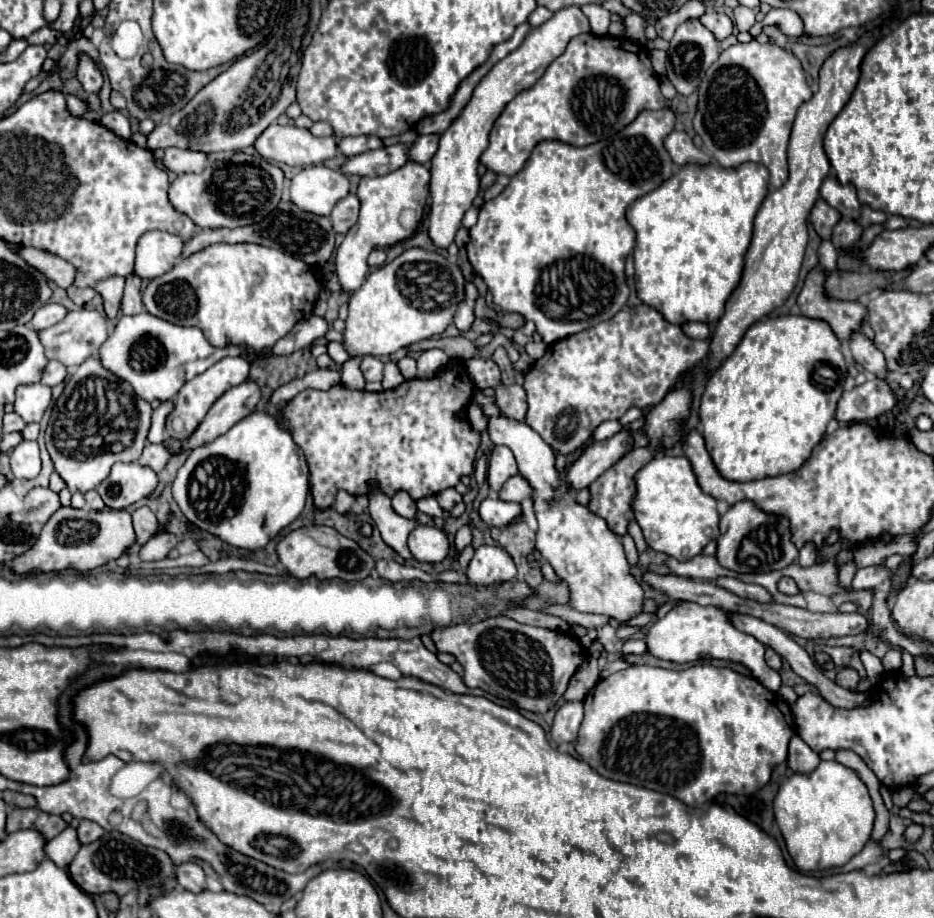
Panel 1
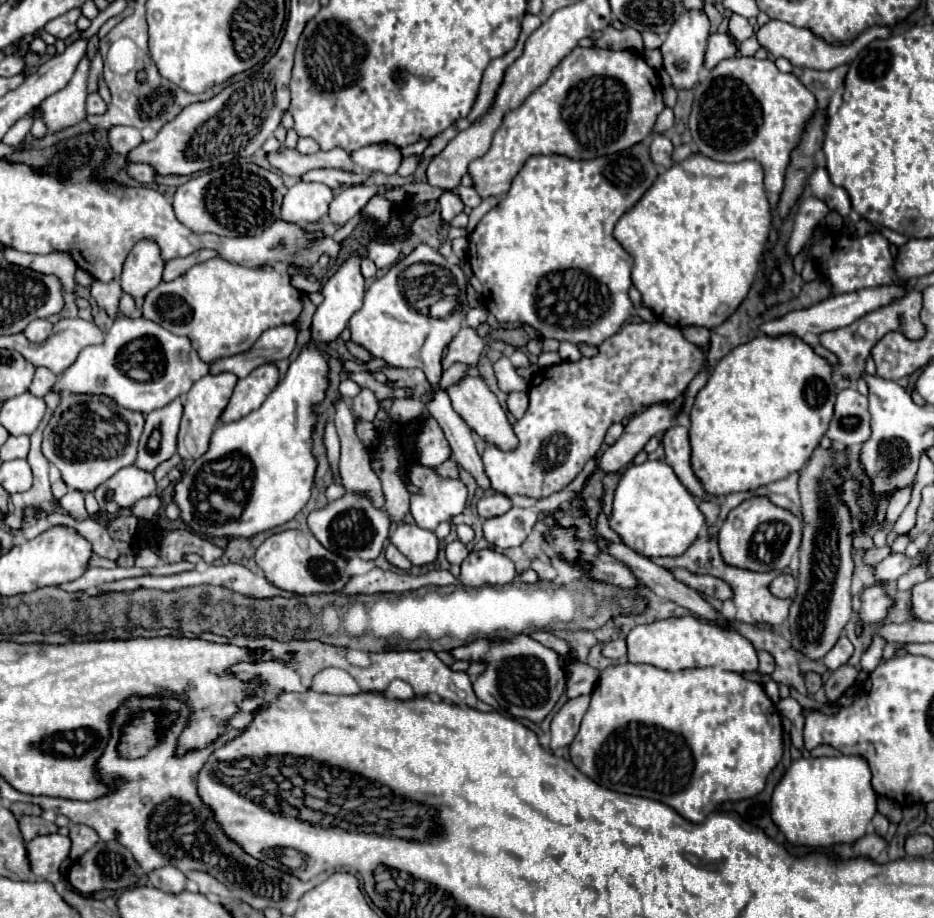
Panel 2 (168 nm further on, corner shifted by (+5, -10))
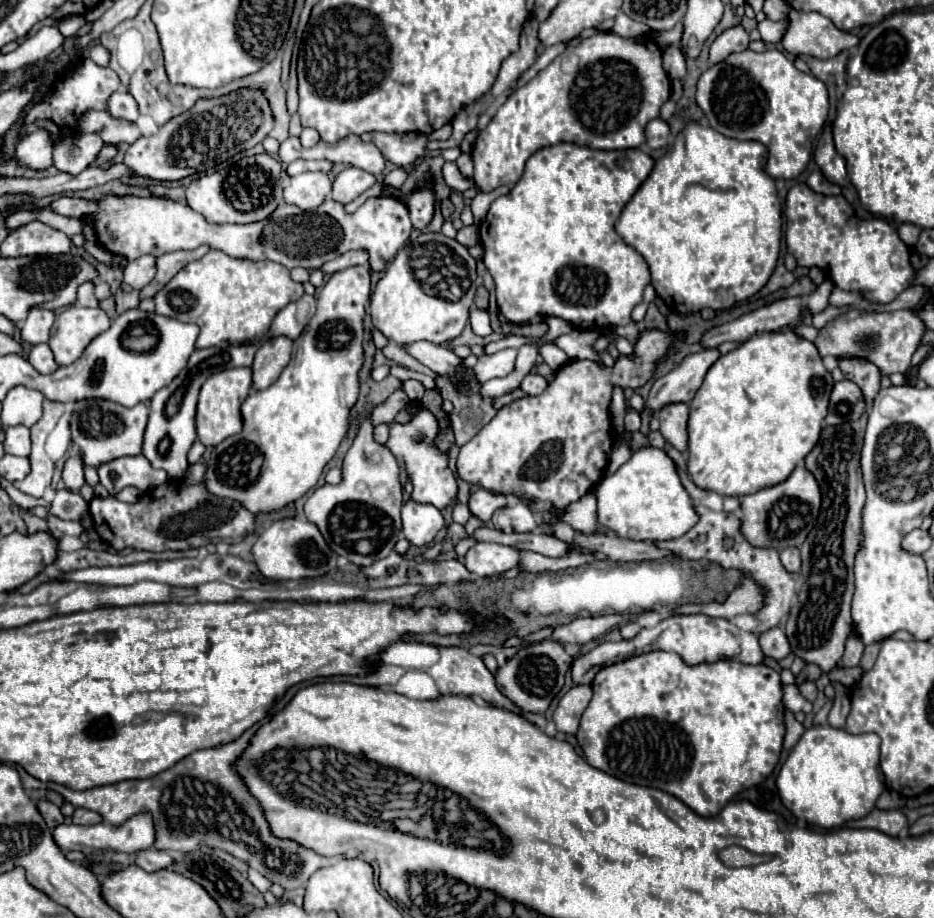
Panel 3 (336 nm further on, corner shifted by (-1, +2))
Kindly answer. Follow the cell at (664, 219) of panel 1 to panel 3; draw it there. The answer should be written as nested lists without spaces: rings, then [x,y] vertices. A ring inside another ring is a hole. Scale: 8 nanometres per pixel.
[[[690,122],[676,138],[676,142],[672,144],[672,148],[666,152],[664,158],[660,158],[652,170],[652,174],[646,178],[646,182],[638,188],[638,192],[632,196],[632,200],[624,206],[618,222],[616,222],[616,232],[624,238],[626,244],[630,244],[632,248],[636,248],[644,260],[648,262],[650,274],[652,274],[652,286],[656,290],[656,294],[664,300],[664,304],[672,310],[672,312],[680,312],[680,314],[688,314],[688,312],[700,312],[704,308],[712,308],[712,310],[726,310],[730,306],[734,306],[736,302],[742,302],[746,298],[750,298],[752,294],[756,294],[770,278],[778,254],[780,254],[780,234],[782,234],[782,210],[780,210],[780,202],[778,202],[778,194],[776,194],[776,186],[774,180],[764,172],[764,164],[768,158],[768,150],[760,144],[760,142],[742,142],[742,140],[734,140],[734,138],[726,138],[720,132],[714,132],[712,128],[704,128],[698,126],[696,122]]]

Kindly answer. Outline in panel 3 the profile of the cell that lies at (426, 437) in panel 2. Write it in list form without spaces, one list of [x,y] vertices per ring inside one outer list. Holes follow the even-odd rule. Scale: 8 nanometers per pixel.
[[[646,328],[640,332],[634,344],[634,358],[620,354],[614,360],[614,366],[604,366],[594,360],[570,360],[558,372],[554,382],[540,396],[526,396],[514,400],[508,406],[502,406],[498,414],[486,424],[468,444],[460,448],[458,454],[458,478],[473,485],[482,486],[490,492],[516,494],[524,500],[534,500],[530,508],[540,512],[548,522],[556,524],[556,516],[550,514],[550,508],[564,508],[566,504],[578,500],[582,494],[592,490],[602,478],[612,450],[612,430],[610,430],[610,402],[614,388],[632,388],[638,390],[644,386],[656,372],[658,364],[668,356],[676,340],[684,340],[686,332],[662,332],[658,328]]]

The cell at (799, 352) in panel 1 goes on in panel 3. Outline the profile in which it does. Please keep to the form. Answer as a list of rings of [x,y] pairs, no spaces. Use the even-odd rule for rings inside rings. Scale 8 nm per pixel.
[[[792,330],[762,332],[742,342],[732,352],[720,356],[690,402],[688,422],[688,472],[696,486],[722,496],[744,496],[760,488],[784,482],[806,458],[820,438],[822,420],[828,412],[832,374],[824,368],[814,342]]]

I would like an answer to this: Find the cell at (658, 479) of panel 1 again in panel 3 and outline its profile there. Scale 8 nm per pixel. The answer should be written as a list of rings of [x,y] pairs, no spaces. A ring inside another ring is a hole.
[[[652,446],[636,450],[616,474],[606,476],[598,486],[596,498],[600,526],[626,540],[672,540],[686,534],[698,522],[692,498],[682,486],[672,458]]]

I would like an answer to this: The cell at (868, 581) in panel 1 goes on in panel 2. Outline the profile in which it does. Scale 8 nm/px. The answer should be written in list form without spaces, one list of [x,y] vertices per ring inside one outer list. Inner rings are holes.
[[[890,554],[888,558],[884,558],[878,566],[876,566],[876,580],[884,580],[888,593],[897,593],[896,580],[906,574],[912,566],[912,558],[908,558],[906,554]]]

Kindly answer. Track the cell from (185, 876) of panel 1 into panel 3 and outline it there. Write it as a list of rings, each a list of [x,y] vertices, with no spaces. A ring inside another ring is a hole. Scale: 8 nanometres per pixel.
[[[148,848],[148,850],[138,852],[136,864],[140,868],[144,868],[146,872],[158,872],[162,868],[170,868],[170,864],[174,864],[174,858],[168,852],[162,852],[162,850],[156,850],[156,848]]]

